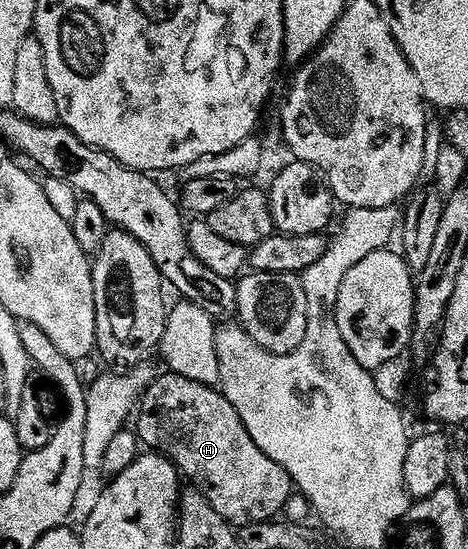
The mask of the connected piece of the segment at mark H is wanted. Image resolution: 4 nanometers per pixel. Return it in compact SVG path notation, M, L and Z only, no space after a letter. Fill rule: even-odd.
M163 373L141 396L136 410L136 433L139 443L151 451L170 459L178 467L181 477L187 483L201 490L202 495L224 516L224 520L235 528L248 524L260 524L277 519L285 511L290 498L295 497L294 481L276 464L276 460L268 460L260 448L256 448L256 440L248 436L248 428L244 428L244 420L232 408L232 404L222 395L221 389L205 386L196 380L184 380L179 374Z

